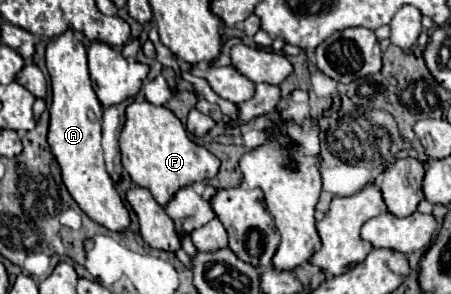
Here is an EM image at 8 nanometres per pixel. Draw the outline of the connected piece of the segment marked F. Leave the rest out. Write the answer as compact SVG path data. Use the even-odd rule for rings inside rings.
M135 100L127 106L119 148L123 168L129 172L133 184L149 190L161 206L167 206L181 188L215 178L221 164L215 154L187 138L183 124L169 108L155 108L147 100Z

